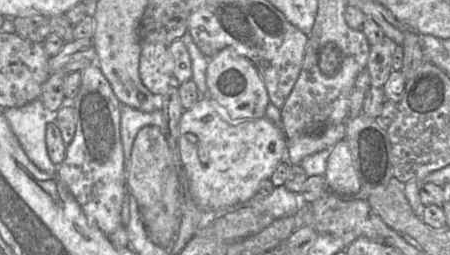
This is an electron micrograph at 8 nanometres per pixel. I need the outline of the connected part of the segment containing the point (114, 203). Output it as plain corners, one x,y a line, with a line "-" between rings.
96,65
80,71
81,83
77,96
70,102
74,107
76,132
66,147
66,155
57,166
57,176
80,205
90,224
109,236
122,225
122,205
126,192
125,157
120,135
121,103
115,96
110,83

